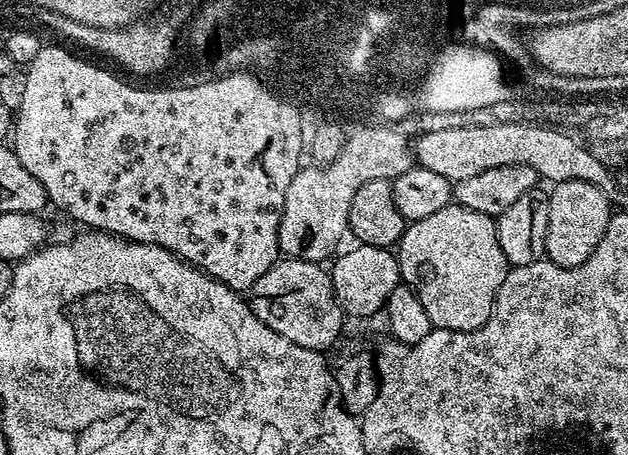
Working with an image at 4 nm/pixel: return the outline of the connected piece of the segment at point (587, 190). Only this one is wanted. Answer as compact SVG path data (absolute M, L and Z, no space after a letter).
M564 181L553 184L548 194L548 233L546 234L545 258L551 259L561 267L584 265L588 257L600 245L600 237L604 237L604 229L608 229L608 221L612 214L610 198L596 185L588 185L588 181Z

